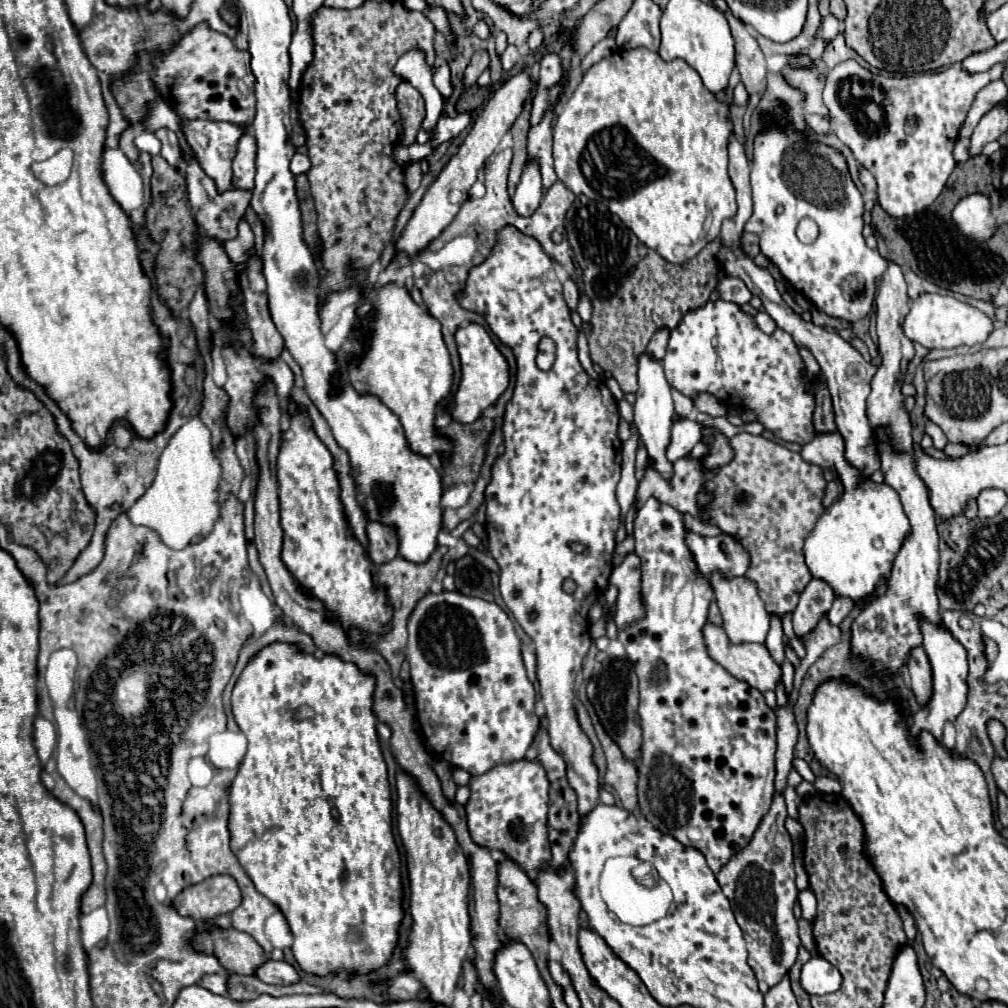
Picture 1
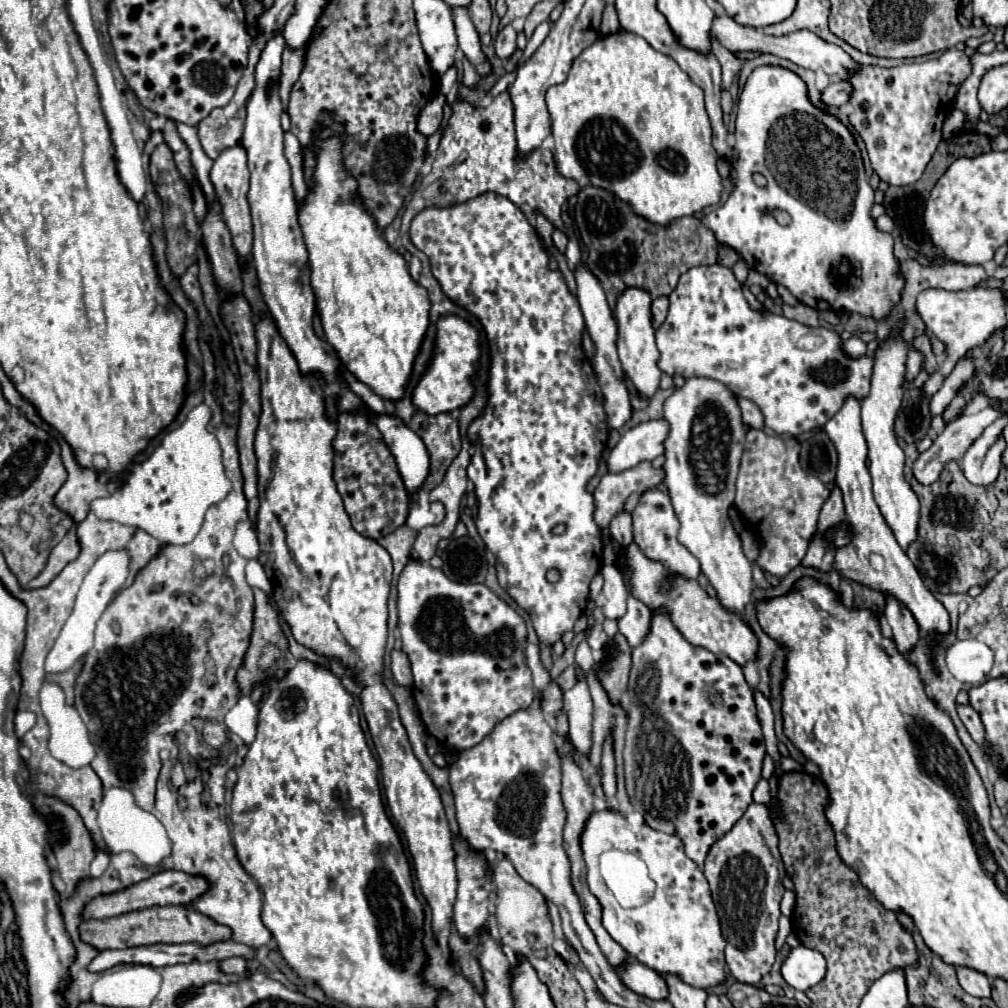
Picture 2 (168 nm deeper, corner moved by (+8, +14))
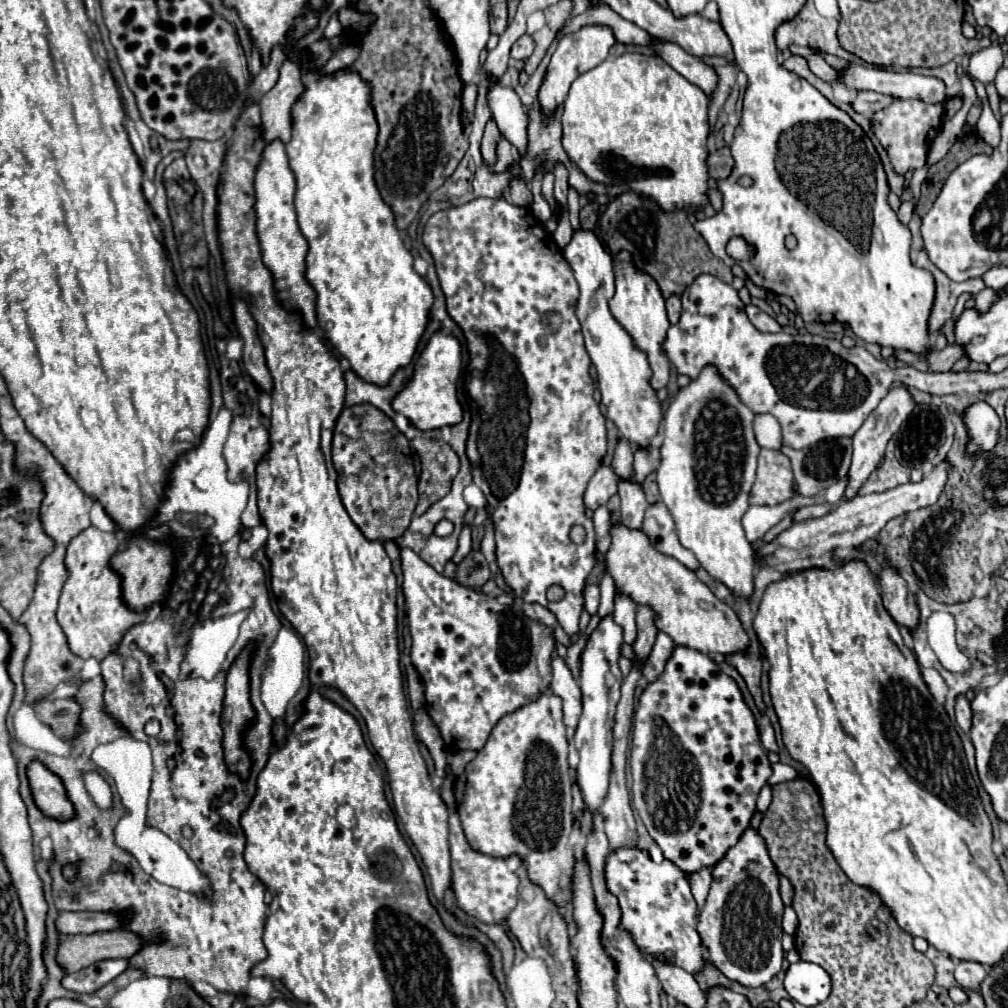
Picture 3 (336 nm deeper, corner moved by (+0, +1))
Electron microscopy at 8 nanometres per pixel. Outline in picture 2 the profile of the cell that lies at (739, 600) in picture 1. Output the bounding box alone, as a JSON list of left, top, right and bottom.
[664,378,754,616]

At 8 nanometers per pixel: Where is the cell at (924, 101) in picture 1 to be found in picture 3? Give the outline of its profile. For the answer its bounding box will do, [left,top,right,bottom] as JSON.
[872,99,944,175]

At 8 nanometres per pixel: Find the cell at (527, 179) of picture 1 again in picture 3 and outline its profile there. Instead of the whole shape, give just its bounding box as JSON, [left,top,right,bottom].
[538,25,616,115]

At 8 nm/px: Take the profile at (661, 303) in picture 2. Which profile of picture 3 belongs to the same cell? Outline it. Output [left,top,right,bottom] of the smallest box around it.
[666,295,682,325]

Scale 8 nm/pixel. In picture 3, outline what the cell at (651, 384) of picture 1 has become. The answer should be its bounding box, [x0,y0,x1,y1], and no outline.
[608,251,670,389]

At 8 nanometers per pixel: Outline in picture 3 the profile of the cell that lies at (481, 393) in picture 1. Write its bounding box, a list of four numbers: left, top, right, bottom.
[392,333,462,431]

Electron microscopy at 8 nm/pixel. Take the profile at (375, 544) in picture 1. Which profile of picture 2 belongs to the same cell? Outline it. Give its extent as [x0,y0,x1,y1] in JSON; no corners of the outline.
[334,414,408,540]

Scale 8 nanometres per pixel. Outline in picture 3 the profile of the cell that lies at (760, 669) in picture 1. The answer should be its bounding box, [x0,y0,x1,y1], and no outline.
[606,523,748,655]

